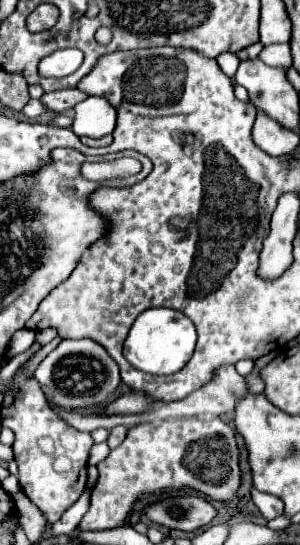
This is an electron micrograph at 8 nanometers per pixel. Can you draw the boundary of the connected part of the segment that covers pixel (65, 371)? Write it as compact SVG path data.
M90 338L80 340L62 340L36 368L34 378L38 380L44 396L50 400L52 406L64 410L80 410L100 406L108 400L108 396L118 388L120 370L112 356L106 352L104 346Z

